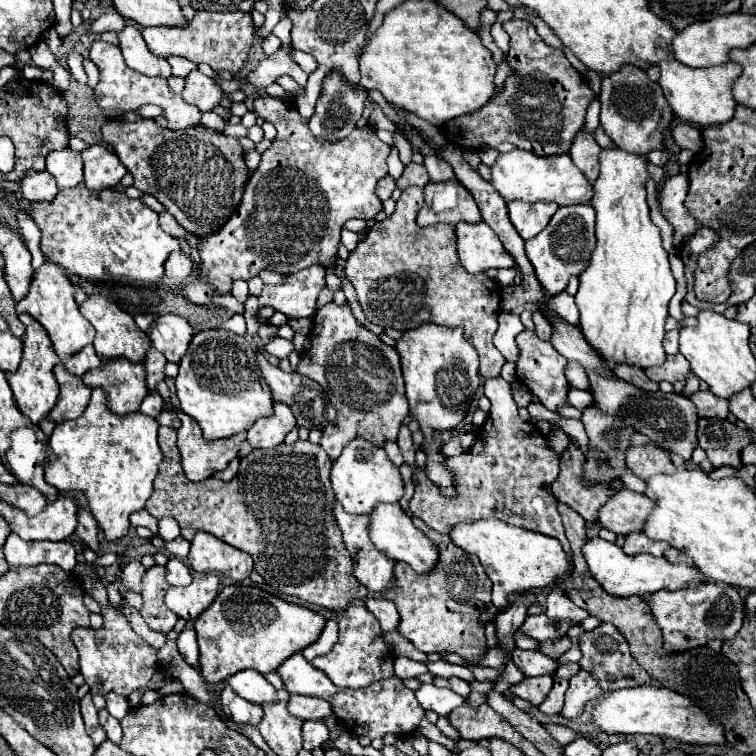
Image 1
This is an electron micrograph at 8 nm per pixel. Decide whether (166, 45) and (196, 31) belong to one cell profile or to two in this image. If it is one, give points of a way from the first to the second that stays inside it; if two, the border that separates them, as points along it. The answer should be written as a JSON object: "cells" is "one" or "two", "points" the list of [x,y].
{"cells":"one","points":[[181,41]]}

